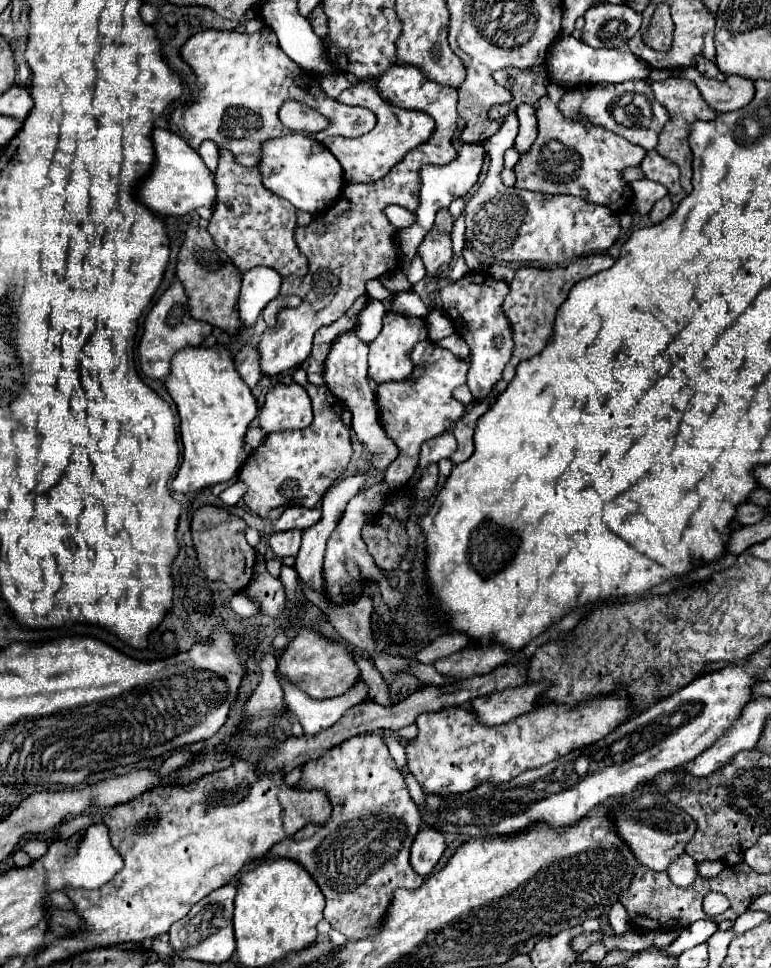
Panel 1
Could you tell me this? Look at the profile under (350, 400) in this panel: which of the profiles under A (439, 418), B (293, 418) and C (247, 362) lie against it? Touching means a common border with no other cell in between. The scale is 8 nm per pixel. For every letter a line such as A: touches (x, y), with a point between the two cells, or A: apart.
A: touches (385, 432)
B: apart
C: apart

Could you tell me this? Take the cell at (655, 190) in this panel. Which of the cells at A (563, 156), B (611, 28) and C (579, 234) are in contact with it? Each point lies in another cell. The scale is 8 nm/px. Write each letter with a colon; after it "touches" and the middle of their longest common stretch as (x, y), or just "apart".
A: touches (632, 193)
B: apart
C: apart

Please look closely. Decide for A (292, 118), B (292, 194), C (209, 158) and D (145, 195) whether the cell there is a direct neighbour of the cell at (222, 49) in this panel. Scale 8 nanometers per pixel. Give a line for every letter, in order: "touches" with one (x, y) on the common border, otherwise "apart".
A: touches (309, 108)
B: touches (271, 139)
C: touches (210, 140)
D: touches (182, 138)

